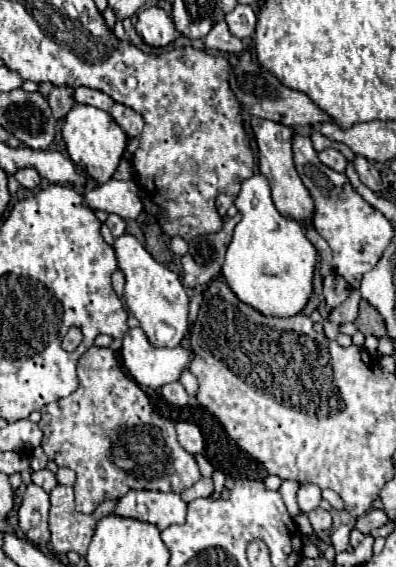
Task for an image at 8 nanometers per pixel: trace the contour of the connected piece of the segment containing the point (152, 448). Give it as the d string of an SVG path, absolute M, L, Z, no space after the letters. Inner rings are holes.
M90 347L78 359L78 389L54 403L48 403L40 409L40 429L44 431L42 449L58 467L68 467L76 473L74 493L76 509L80 513L92 513L102 501L118 499L128 493L128 489L154 489L154 491L172 491L182 493L200 479L198 465L190 453L186 453L176 441L174 423L154 413L146 393L138 383L124 375L114 353L102 347Z

